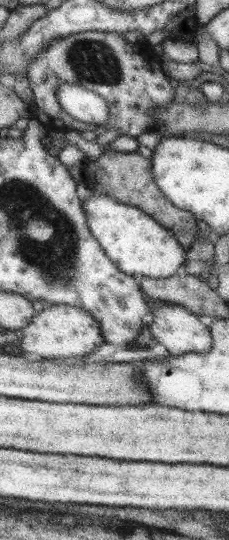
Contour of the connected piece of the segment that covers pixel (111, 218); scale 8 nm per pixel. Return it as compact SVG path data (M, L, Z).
M95 191L81 201L88 229L102 251L120 271L135 278L165 278L180 272L187 261L188 251L181 248L176 238L153 217L133 205L126 205L112 196L100 196Z

